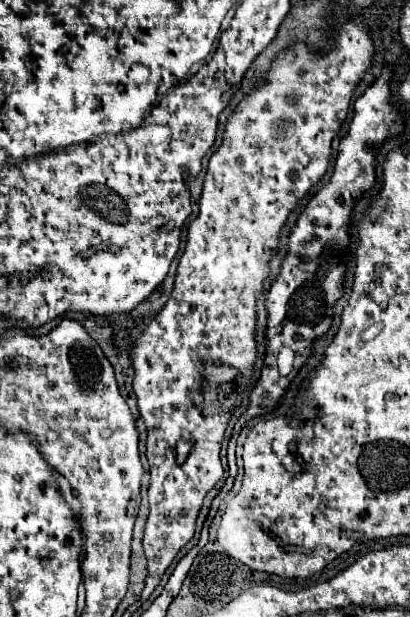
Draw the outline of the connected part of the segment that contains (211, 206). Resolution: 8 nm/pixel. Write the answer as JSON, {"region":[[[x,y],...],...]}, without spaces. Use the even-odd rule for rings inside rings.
{"region":[[[360,21],[346,23],[340,29],[336,47],[328,55],[314,55],[306,45],[294,45],[282,51],[266,73],[264,85],[256,91],[250,91],[236,107],[226,125],[224,143],[210,157],[204,191],[199,199],[198,217],[188,227],[186,247],[177,267],[172,297],[132,349],[134,393],[138,397],[140,415],[148,427],[146,455],[150,463],[150,515],[144,529],[148,577],[140,601],[150,597],[164,571],[174,561],[176,553],[194,537],[202,501],[224,473],[220,465],[220,443],[229,416],[224,413],[200,414],[206,383],[202,379],[204,361],[230,365],[246,377],[248,383],[251,382],[256,359],[256,297],[262,293],[262,283],[270,271],[268,261],[278,247],[278,235],[290,211],[326,173],[332,153],[332,139],[338,135],[340,125],[348,115],[352,91],[368,71],[372,53],[372,39]],[[178,441],[192,443],[192,451],[182,465],[176,465],[174,461]]]}

